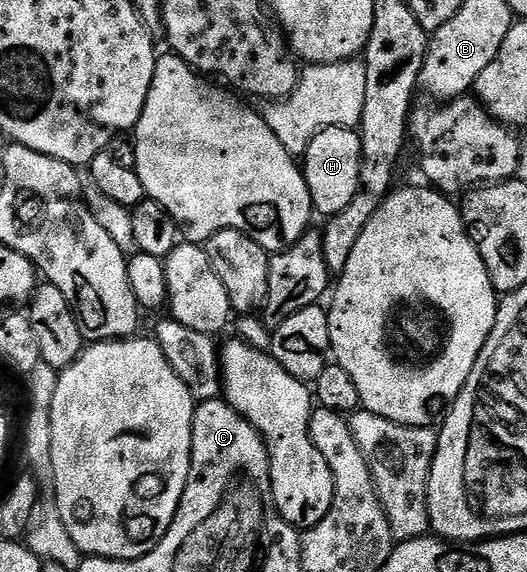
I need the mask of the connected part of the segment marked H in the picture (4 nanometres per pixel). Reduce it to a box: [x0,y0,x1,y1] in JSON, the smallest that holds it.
[302,128,362,218]

